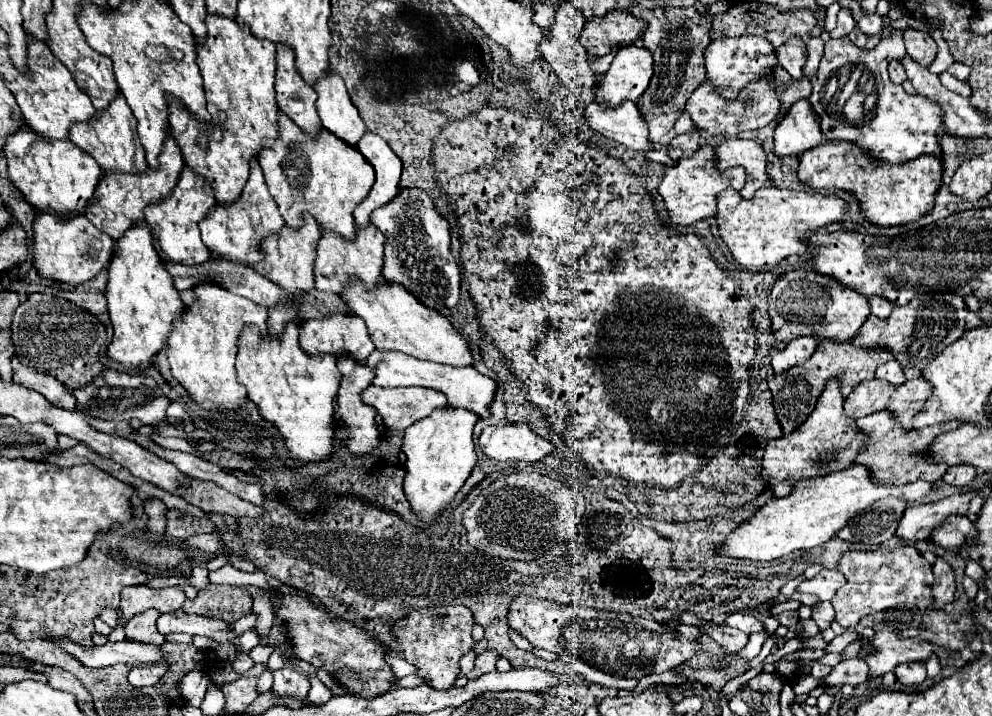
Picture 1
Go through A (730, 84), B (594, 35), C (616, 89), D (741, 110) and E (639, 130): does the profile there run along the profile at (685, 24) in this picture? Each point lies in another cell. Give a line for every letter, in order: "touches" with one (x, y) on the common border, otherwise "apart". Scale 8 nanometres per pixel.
A: touches (704, 60)
B: touches (642, 19)
C: touches (652, 74)
D: touches (692, 93)
E: touches (647, 124)

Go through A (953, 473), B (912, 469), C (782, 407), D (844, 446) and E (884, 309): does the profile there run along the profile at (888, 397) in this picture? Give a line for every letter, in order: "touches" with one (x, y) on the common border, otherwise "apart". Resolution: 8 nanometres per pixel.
A: apart
B: touches (892, 413)
C: touches (859, 383)
D: touches (845, 411)
E: apart

